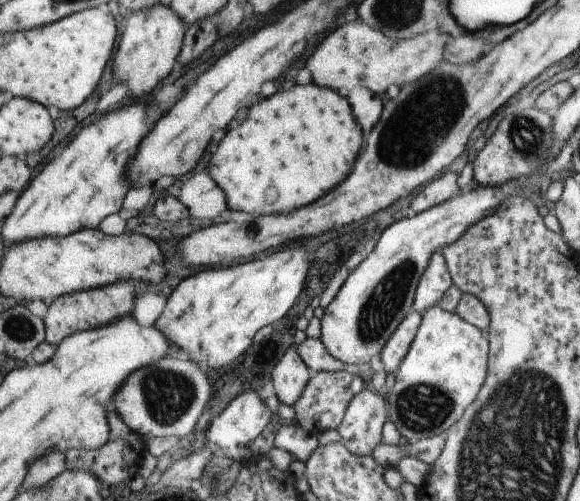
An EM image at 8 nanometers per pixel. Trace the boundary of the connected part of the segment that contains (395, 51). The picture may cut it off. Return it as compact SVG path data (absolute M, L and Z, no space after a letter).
M361 20L343 24L335 28L311 54L307 60L307 68L311 70L313 82L321 86L329 86L337 92L349 92L355 88L369 88L375 94L385 95L387 88L395 84L403 85L419 81L427 73L431 73L437 62L444 62L441 58L443 34L435 40L427 42L425 36L394 41L384 32L373 30Z

